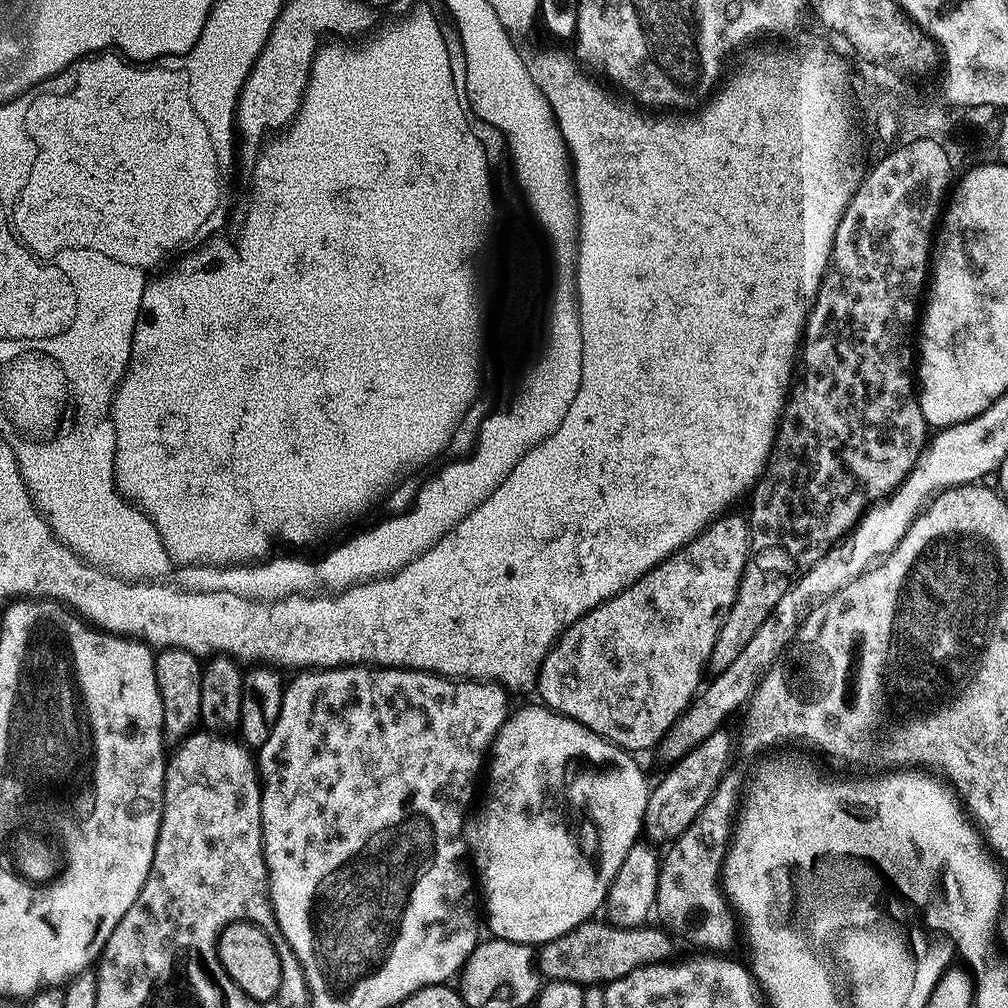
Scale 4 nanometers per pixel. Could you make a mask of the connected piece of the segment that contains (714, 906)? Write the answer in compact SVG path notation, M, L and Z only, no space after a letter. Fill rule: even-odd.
M672 846L667 849L667 851L669 850L668 860L666 856L666 862L661 863L661 866L660 866L660 877L658 878L658 894L656 895L655 911L658 913L658 916L660 912L661 918L664 919L665 922L669 924L668 925L664 923L665 925L667 925L669 929L677 928L677 930L680 931L682 935L689 936L689 938L692 939L693 942L696 944L701 944L701 946L704 947L701 949L724 950L724 947L726 947L727 944L730 943L732 940L733 917L730 915L729 907L726 905L726 898L724 894L722 893L721 885L718 883L718 852L716 856L716 852L712 848L676 848L676 847L680 847L680 846Z

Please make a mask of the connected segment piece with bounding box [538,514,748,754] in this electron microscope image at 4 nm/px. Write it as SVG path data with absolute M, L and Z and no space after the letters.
M728 514L723 518L713 520L696 539L688 541L683 548L670 553L659 566L650 569L642 578L638 578L638 582L634 582L626 590L622 590L616 596L605 600L597 608L591 608L584 616L579 616L569 628L564 629L560 633L559 640L548 649L548 656L540 664L539 699L549 708L563 713L564 716L575 717L576 720L594 730L599 736L612 741L613 744L620 745L629 753L637 754L653 749L667 728L680 716L681 712L692 704L702 684L700 671L703 670L704 663L711 658L712 651L716 648L716 640L721 639L720 627L726 618L728 607L736 600L736 591L744 573L744 564L748 561L748 525L743 515L732 515Z

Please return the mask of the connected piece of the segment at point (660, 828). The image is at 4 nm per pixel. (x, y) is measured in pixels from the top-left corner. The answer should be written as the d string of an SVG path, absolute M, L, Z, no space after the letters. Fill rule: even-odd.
M719 730L708 736L690 753L684 755L667 770L668 774L649 791L644 811L643 835L653 845L676 842L680 835L696 820L721 780L730 758L730 740Z

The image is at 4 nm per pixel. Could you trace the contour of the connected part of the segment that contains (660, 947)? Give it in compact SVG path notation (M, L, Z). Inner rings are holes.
M598 921L585 922L560 936L560 944L554 944L554 950L560 950L554 962L554 972L562 974L562 980L574 981L581 986L592 986L611 982L624 977L630 970L649 963L665 961L672 948L672 942L665 929L641 926L638 928L618 928Z

